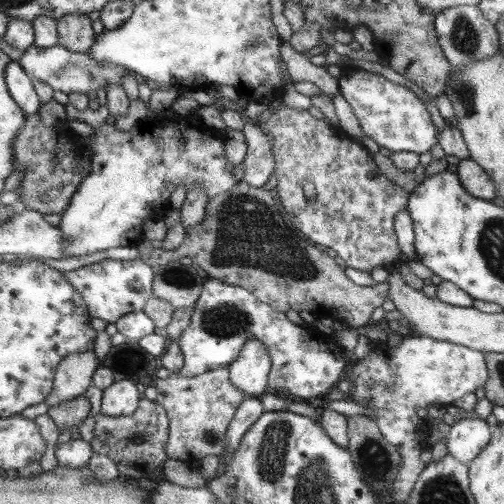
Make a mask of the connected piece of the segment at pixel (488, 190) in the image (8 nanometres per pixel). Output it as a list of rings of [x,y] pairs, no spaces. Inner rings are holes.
[[[461,159],[457,165],[458,179],[468,194],[482,200],[496,200],[496,186],[479,164],[472,159]]]

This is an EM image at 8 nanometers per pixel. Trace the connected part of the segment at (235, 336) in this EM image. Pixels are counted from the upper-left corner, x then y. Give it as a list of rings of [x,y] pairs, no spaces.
[[[209,277],[203,284],[203,292],[199,300],[194,304],[194,312],[190,318],[190,325],[176,340],[180,345],[184,366],[179,370],[182,376],[198,376],[208,371],[228,367],[242,352],[248,339],[260,339],[269,350],[273,360],[271,392],[287,392],[300,398],[308,399],[314,396],[323,396],[330,386],[342,376],[344,372],[344,351],[334,341],[332,335],[326,335],[312,329],[312,326],[297,326],[288,320],[283,311],[278,311],[245,287],[234,286],[231,283],[222,282],[218,278]]]

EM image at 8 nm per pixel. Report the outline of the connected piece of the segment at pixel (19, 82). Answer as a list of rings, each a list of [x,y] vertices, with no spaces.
[[[16,61],[8,65],[6,82],[8,82],[8,90],[11,91],[12,98],[26,114],[38,114],[42,104],[36,95],[31,79]]]

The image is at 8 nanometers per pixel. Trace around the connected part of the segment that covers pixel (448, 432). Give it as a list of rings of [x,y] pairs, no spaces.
[[[464,417],[445,428],[447,455],[469,465],[488,446],[492,433],[490,426],[480,418]]]

